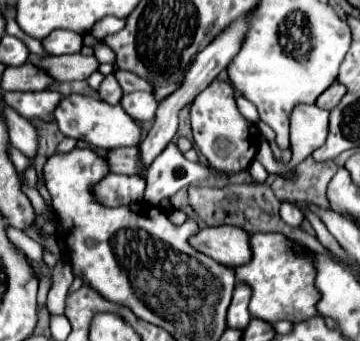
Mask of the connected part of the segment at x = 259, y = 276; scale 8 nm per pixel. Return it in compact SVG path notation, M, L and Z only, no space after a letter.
M252 234L250 262L234 268L236 282L244 282L252 290L250 314L270 324L278 320L300 322L316 314L314 306L316 306L316 298L320 298L320 294L316 294L314 288L316 272L312 270L312 262L308 262L308 258L296 258L290 246L292 242L282 234Z

